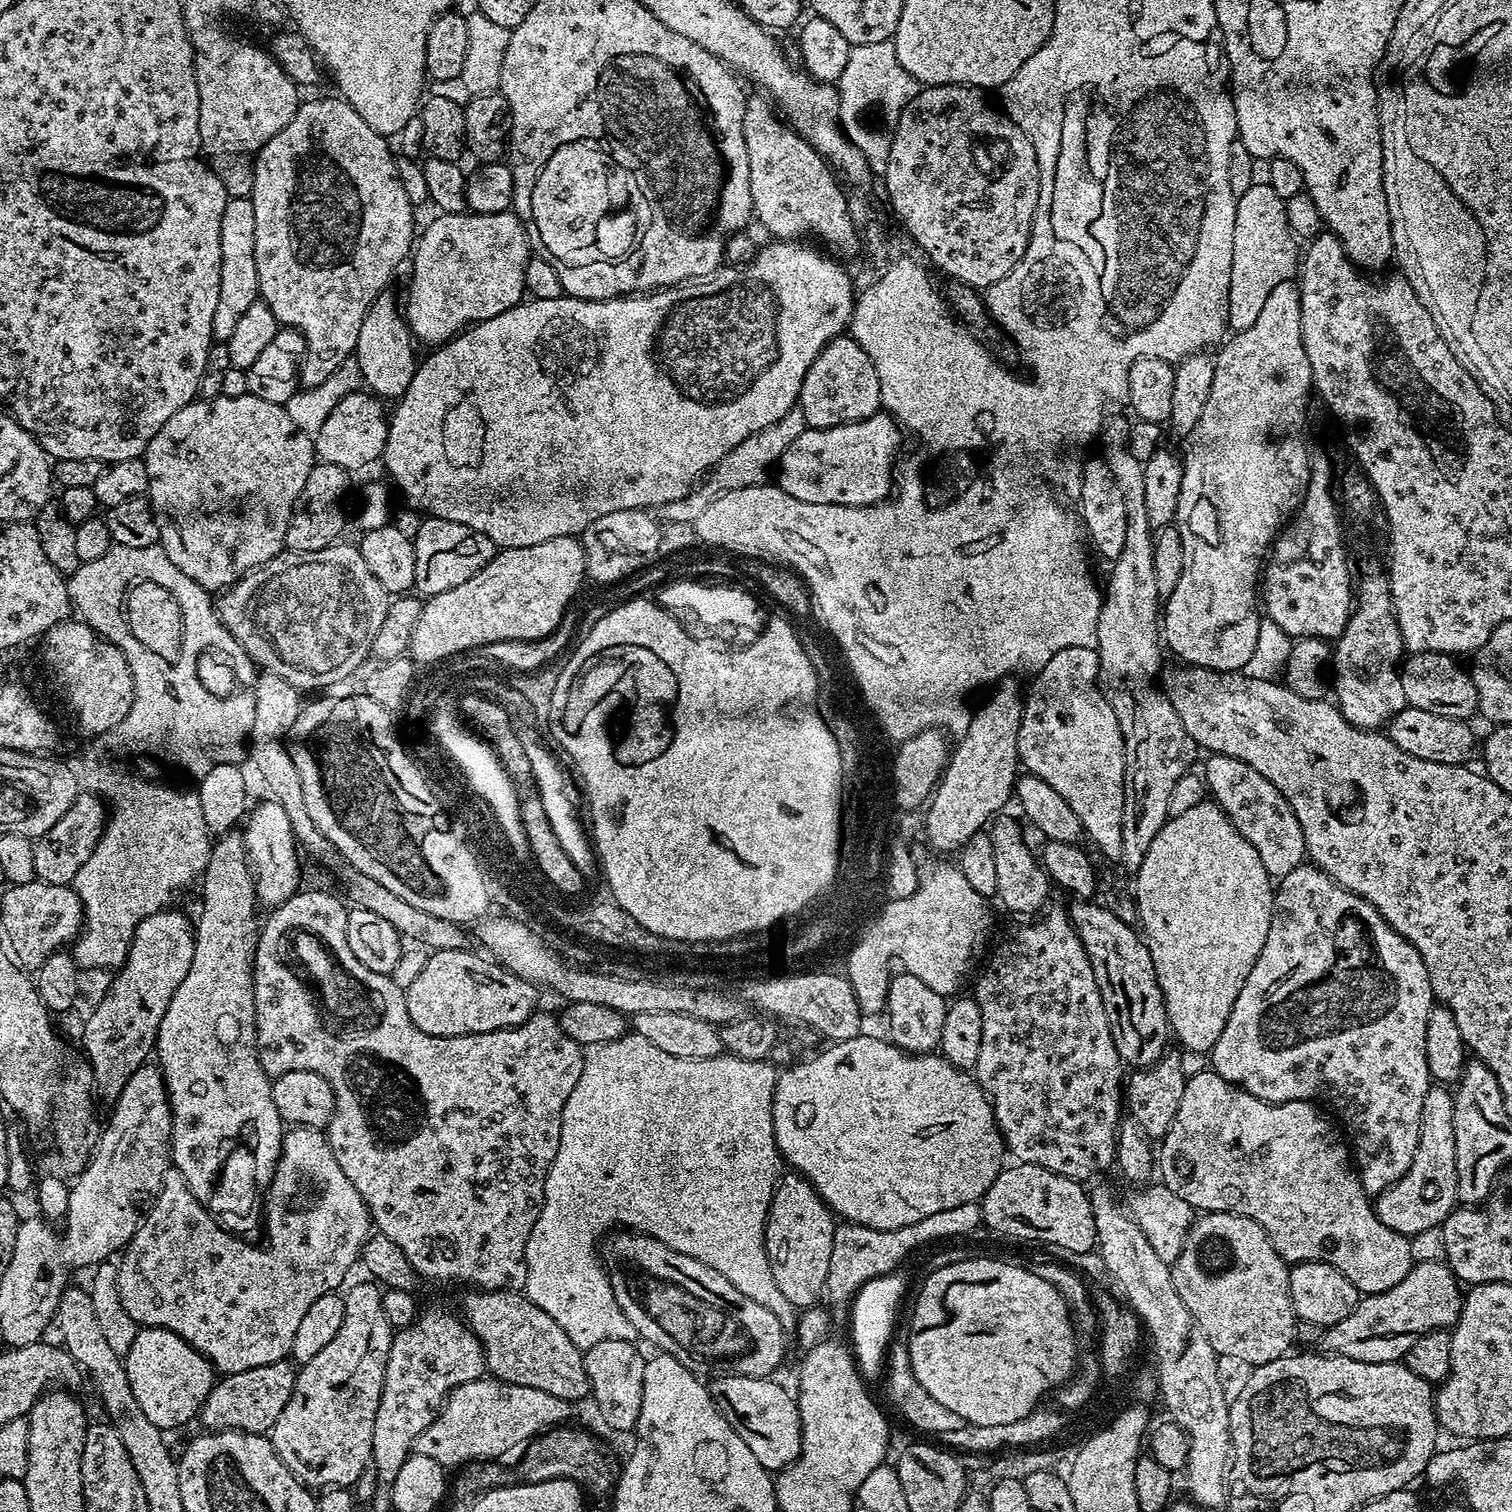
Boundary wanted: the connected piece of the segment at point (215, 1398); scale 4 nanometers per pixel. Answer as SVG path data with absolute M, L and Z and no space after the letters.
M279 1360L270 1366L254 1366L254 1370L221 1375L200 1407L199 1422L213 1432L271 1433L274 1422L278 1422L278 1414L282 1414L286 1402L290 1402L290 1394L296 1385L297 1369L290 1365L288 1360Z

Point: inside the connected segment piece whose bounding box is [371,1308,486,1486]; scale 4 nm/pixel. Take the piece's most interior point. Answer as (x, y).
(438, 1352)

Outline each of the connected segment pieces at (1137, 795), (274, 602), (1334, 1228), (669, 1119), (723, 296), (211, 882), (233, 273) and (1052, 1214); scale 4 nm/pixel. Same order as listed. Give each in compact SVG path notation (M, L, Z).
M1109 415L1105 419L1098 437L1098 444L1104 447L1102 459L1110 468L1110 475L1122 493L1122 506L1126 509L1126 539L1122 545L1122 554L1111 561L1112 573L1108 576L1108 585L1103 585L1100 613L1098 614L1098 642L1095 650L1098 654L1100 669L1096 681L1100 683L1100 692L1106 702L1114 710L1118 718L1118 726L1122 730L1124 743L1124 813L1122 814L1122 854L1121 865L1129 868L1129 873L1135 874L1142 866L1142 858L1146 858L1146 850L1150 850L1150 842L1154 834L1162 830L1168 821L1172 804L1172 791L1176 783L1188 772L1192 759L1198 753L1198 745L1186 734L1186 726L1182 726L1182 718L1170 706L1164 695L1158 677L1162 672L1160 664L1160 648L1162 652L1162 628L1158 623L1158 586L1154 582L1154 558L1152 557L1153 529L1148 525L1145 507L1145 479L1143 463L1128 449L1128 430L1130 420L1124 416Z
M337 542L331 544L328 548L314 550L313 552L289 552L285 550L280 555L270 558L270 562L266 562L262 566L253 568L251 572L247 572L231 588L221 591L215 601L216 615L224 623L224 628L228 631L228 635L236 639L239 651L245 652L257 669L274 676L281 676L282 679L290 682L298 690L305 690L304 688L328 688L331 684L336 684L339 680L346 679L364 659L369 659L374 638L377 637L378 630L381 629L382 622L386 619L390 593L384 589L382 582L378 582L378 578L374 578L374 574L370 574L370 566L366 566L366 562L362 562L362 554L359 547L352 545L351 548L350 545L344 543Z
M1211 1070L1189 1076L1184 1082L1182 1102L1178 1102L1178 1114L1174 1114L1174 1122L1168 1127L1168 1133L1159 1141L1160 1148L1158 1144L1159 1179L1164 1187L1170 1189L1174 1194L1178 1194L1178 1198L1182 1198L1182 1202L1190 1202L1190 1206L1194 1210L1199 1210L1201 1213L1233 1212L1258 1222L1258 1226L1262 1226L1266 1230L1268 1241L1274 1246L1274 1250L1278 1250L1280 1257L1289 1265L1301 1264L1304 1260L1326 1262L1330 1266L1342 1270L1342 1274L1346 1274L1346 1278L1350 1278L1350 1282L1354 1282L1354 1286L1362 1294L1373 1296L1379 1292L1385 1292L1390 1290L1390 1286L1398 1286L1398 1282L1402 1282L1402 1278L1406 1278L1406 1274L1412 1269L1414 1261L1410 1252L1410 1239L1397 1232L1391 1232L1376 1219L1370 1198L1364 1193L1364 1188L1354 1171L1349 1145L1345 1143L1337 1129L1336 1133L1320 1117L1320 1112L1316 1108L1319 1107L1307 1100L1291 1100L1285 1104L1271 1104L1262 1098L1254 1098L1254 1094L1238 1087L1237 1084L1226 1082L1226 1078L1222 1078Z
M625 1034L614 1042L598 1042L584 1048L582 1074L578 1078L578 1086L574 1086L570 1098L566 1098L566 1110L562 1110L560 1145L558 1154L554 1154L554 1162L544 1183L544 1205L538 1214L538 1222L534 1222L534 1230L530 1230L530 1238L526 1242L528 1267L526 1295L538 1307L546 1310L546 1314L550 1314L550 1318L554 1318L554 1322L558 1322L558 1326L566 1330L566 1334L570 1334L570 1342L574 1342L583 1350L598 1342L629 1339L628 1319L614 1314L608 1273L598 1259L598 1241L605 1234L621 1226L645 1236L658 1238L658 1242L666 1242L670 1250L678 1250L678 1254L686 1254L710 1266L710 1270L718 1270L718 1274L722 1274L722 1278L726 1278L726 1282L730 1282L734 1290L742 1290L746 1298L758 1302L758 1306L766 1306L766 1310L770 1310L770 1314L778 1318L778 1322L785 1330L795 1329L798 1310L787 1300L786 1294L778 1290L774 1274L770 1274L770 1258L766 1254L764 1237L770 1202L778 1183L777 1177L782 1172L782 1157L776 1148L776 1139L772 1133L772 1091L776 1085L777 1075L777 1069L768 1060L747 1060L731 1054L703 1057L701 1060L674 1057L637 1034Z
M773 239L768 243L772 244L765 248L763 245L751 260L739 266L721 266L708 276L655 292L609 300L579 300L565 295L545 300L528 298L433 347L429 351L432 353L417 363L410 386L406 386L400 399L395 401L393 408L396 409L391 409L382 457L382 465L388 471L387 479L394 488L396 483L409 509L415 509L425 517L437 516L470 526L470 530L486 534L486 538L496 543L497 549L538 546L563 536L579 537L584 528L602 518L602 514L631 508L656 510L684 496L697 487L696 476L703 477L715 468L723 456L738 446L738 442L750 438L750 434L758 434L758 430L766 430L766 426L778 422L782 414L797 407L802 378L806 378L810 362L814 362L821 349L841 335L852 320L852 280L839 259L800 240Z
M233 830L230 832L223 833L213 843L212 853L208 859L208 865L204 871L202 877L202 885L204 884L204 909L200 912L200 917L195 917L194 927L196 929L196 945L194 946L194 962L190 962L190 970L186 974L186 978L182 982L182 986L178 986L178 990L174 990L174 998L170 998L170 1006L166 1006L166 1014L162 1018L160 1023L160 1029L158 1030L158 1038L156 1039L155 1051L160 1052L160 1061L158 1061L159 1067L162 1069L164 1074L164 1084L168 1087L168 1100L172 1103L172 1154L170 1157L171 1163L178 1169L178 1171L183 1174L188 1183L188 1189L194 1194L194 1198L198 1198L198 1202L207 1208L211 1216L220 1223L220 1225L229 1232L234 1232L237 1234L248 1234L244 1232L252 1232L256 1227L261 1227L262 1224L262 1201L265 1199L268 1188L272 1185L272 1177L276 1173L276 1166L280 1161L280 1156L284 1146L284 1133L286 1131L286 1125L283 1120L281 1120L278 1114L278 1106L274 1106L274 1094L272 1093L272 1080L265 1074L264 1067L260 1064L260 1050L258 1047L258 1041L256 1038L256 989L252 983L252 970L254 967L254 961L256 959L256 942L258 939L258 920L256 924L256 908L258 909L258 901L256 899L256 882L254 879L254 873L248 863L248 851L244 845L243 835L239 831Z
M234 196L226 202L226 210L222 210L220 241L222 242L222 262L220 263L220 277L218 278L218 307L214 310L212 339L216 342L227 342L230 334L234 334L234 329L238 327L242 313L249 306L254 306L254 302L260 294L258 262L254 262L254 206L249 197Z
M1019 1162L1013 1165L1013 1168L1005 1167L996 1175L979 1205L978 1212L984 1215L985 1226L1000 1236L1033 1240L1036 1244L1049 1244L1064 1252L1093 1251L1096 1248L1096 1215L1085 1185L1042 1166Z

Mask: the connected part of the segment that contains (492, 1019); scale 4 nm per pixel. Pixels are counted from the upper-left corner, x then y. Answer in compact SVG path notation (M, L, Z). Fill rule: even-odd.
M463 948L433 951L428 957L422 974L418 974L414 982L410 982L410 986L406 989L406 1006L418 1030L435 1036L465 1036L497 1032L503 1028L516 1028L519 1024L526 1023L537 1011L536 985L518 978L513 972L507 972L495 960L485 958L483 955L475 956L470 951Z

